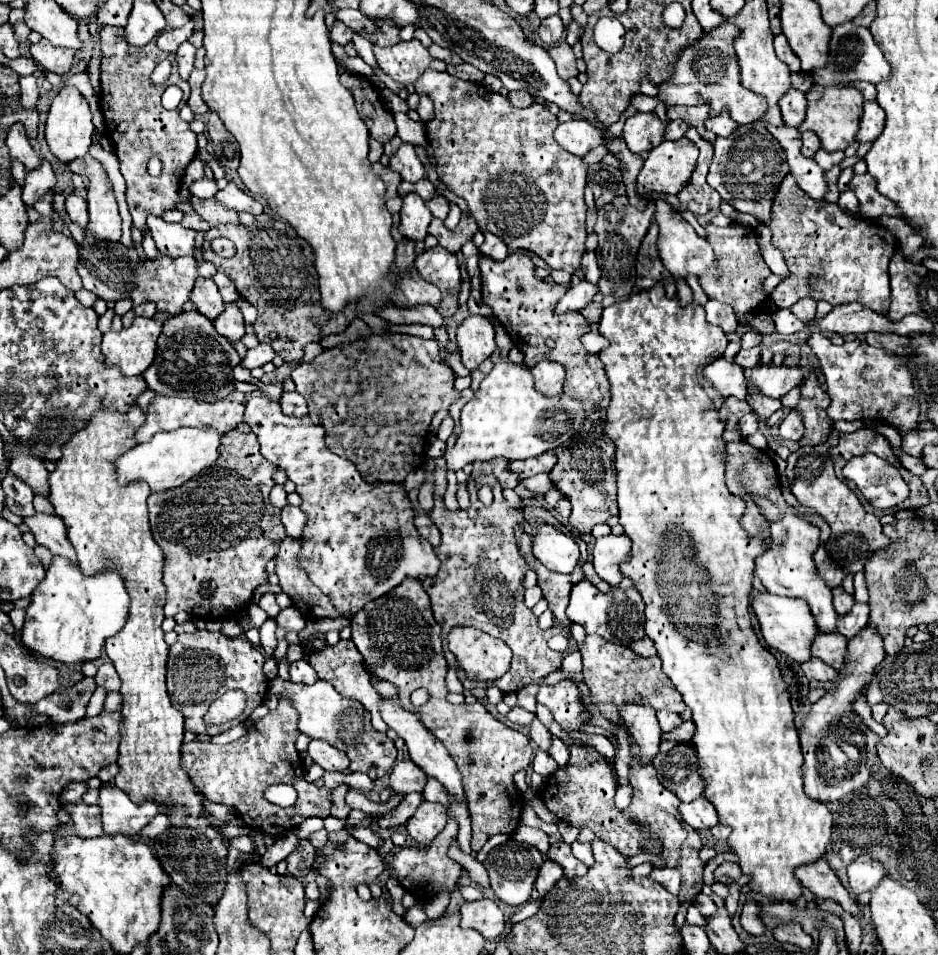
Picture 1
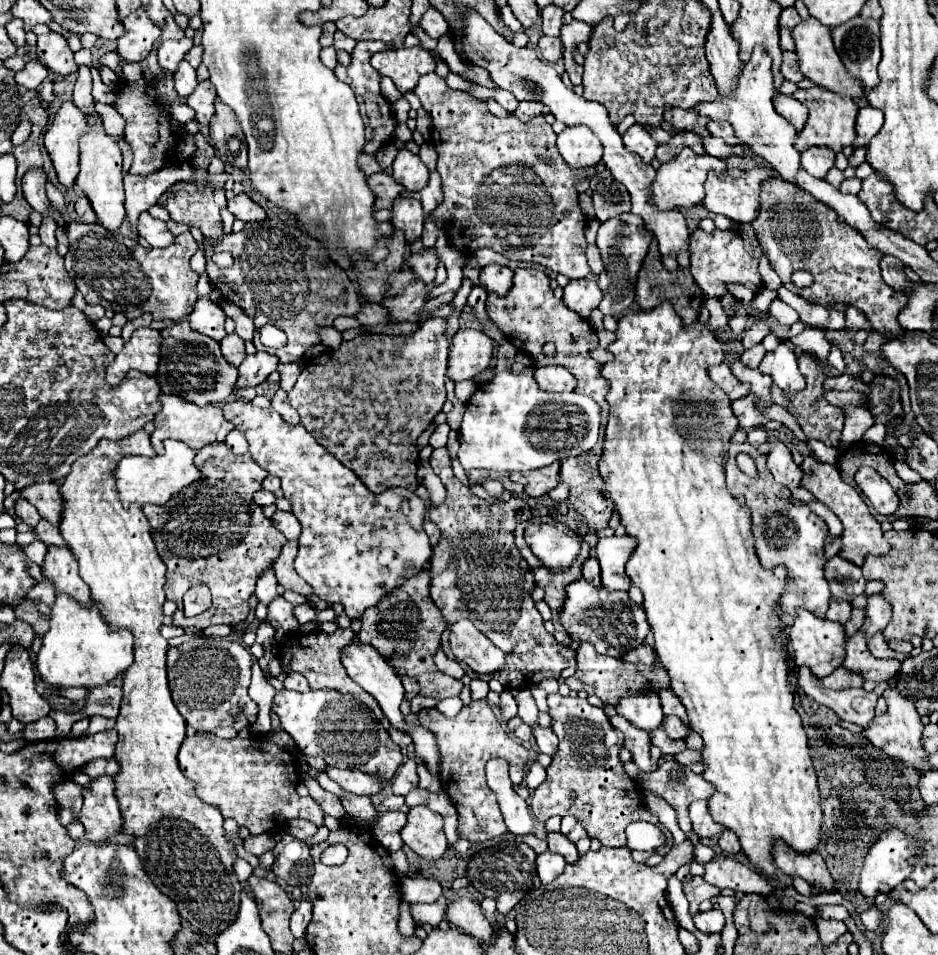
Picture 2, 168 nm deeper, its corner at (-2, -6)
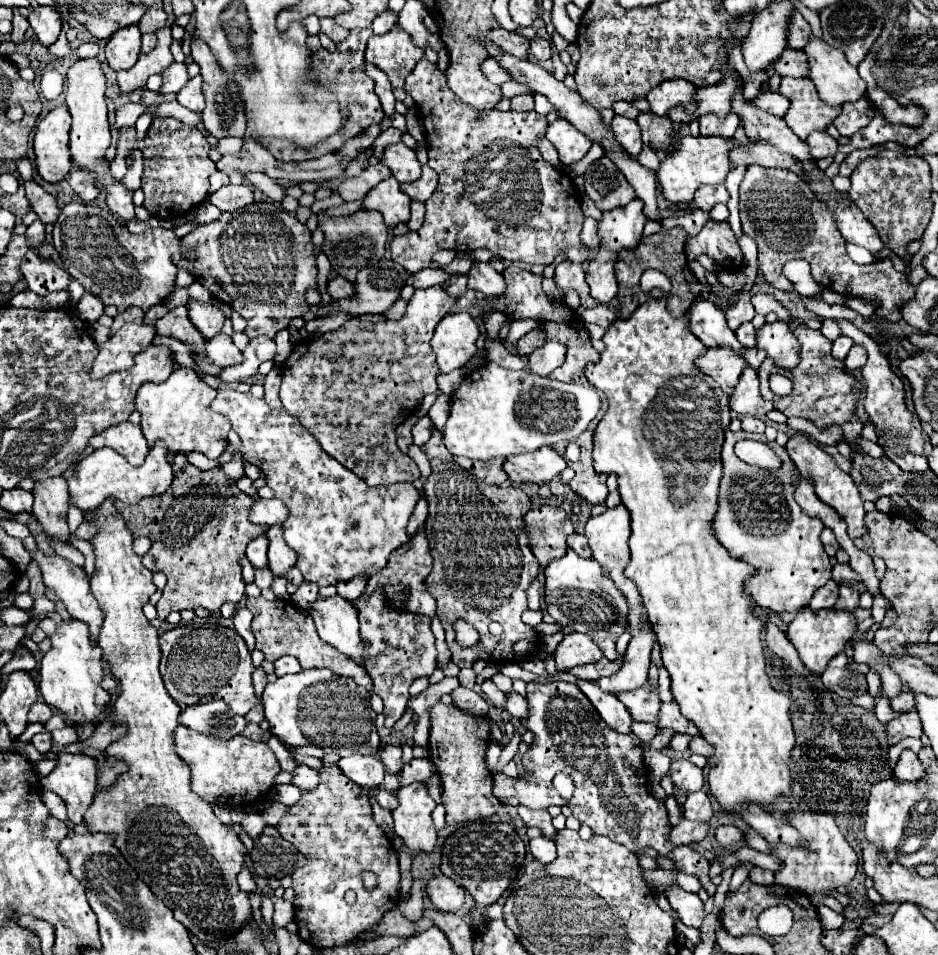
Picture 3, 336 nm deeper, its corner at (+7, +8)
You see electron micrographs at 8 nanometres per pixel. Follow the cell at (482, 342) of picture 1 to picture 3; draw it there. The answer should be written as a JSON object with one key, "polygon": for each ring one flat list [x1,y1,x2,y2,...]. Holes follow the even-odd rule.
{"polygon":[[468,312,444,316,432,336,432,348,436,352,440,372,448,374,456,368,462,368,478,352,478,336,478,324]]}

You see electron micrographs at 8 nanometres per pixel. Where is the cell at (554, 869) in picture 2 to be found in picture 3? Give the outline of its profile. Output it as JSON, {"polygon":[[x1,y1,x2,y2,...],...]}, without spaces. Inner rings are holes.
{"polygon":[[532,838,530,840,530,852,538,862,550,864,556,858,556,844,548,838]]}

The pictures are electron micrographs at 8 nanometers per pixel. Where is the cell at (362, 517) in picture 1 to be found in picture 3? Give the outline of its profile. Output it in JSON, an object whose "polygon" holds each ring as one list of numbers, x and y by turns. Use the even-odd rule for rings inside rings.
{"polygon":[[220,388,218,396,212,402,212,410,224,414,232,422,234,432,242,440,240,452,244,460,256,464,264,472,268,486,274,490,274,496,288,506,290,516,282,524,284,540,298,554,296,568,300,568,306,582,314,582,318,586,336,586,360,574,372,576,386,566,388,556,396,548,404,546,410,540,406,526,410,514,414,512,414,506,420,500,420,492,410,482,378,488,366,486,352,470,326,454,316,438,294,416,284,410,270,410,264,398,254,398,250,392,244,394,232,388]]}

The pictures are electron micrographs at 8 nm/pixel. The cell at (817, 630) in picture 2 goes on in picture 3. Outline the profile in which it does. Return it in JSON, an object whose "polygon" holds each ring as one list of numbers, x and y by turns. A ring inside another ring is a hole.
{"polygon":[[802,608,800,612,796,612,794,620,788,624,786,636,788,640,794,644,794,648,798,650,802,662,814,670,816,674,822,674,824,668,828,666,828,662,840,654,844,650,844,644,850,642,852,634,856,630,852,612,838,612,838,610,820,610,818,614,810,608]]}

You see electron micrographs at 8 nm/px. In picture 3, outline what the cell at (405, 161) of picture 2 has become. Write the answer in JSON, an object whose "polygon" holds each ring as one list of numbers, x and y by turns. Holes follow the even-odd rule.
{"polygon":[[404,142,386,146,382,154,382,164,392,170,392,176,396,176,398,182,414,182,420,178,420,162,416,158,416,152]]}

